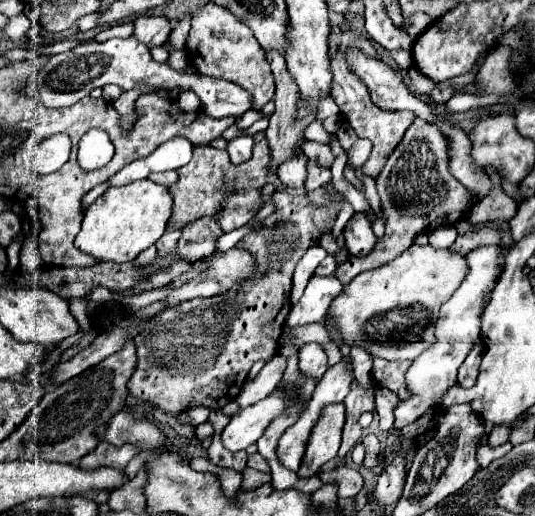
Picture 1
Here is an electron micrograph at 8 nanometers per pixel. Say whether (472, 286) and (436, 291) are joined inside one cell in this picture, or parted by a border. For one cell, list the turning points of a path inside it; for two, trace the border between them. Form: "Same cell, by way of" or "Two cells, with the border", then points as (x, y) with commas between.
Two cells, with the border (440, 311), (441, 305), (444, 305), (445, 301), (448, 301), (453, 296), (453, 293), (464, 281), (465, 275), (469, 272), (469, 267)

